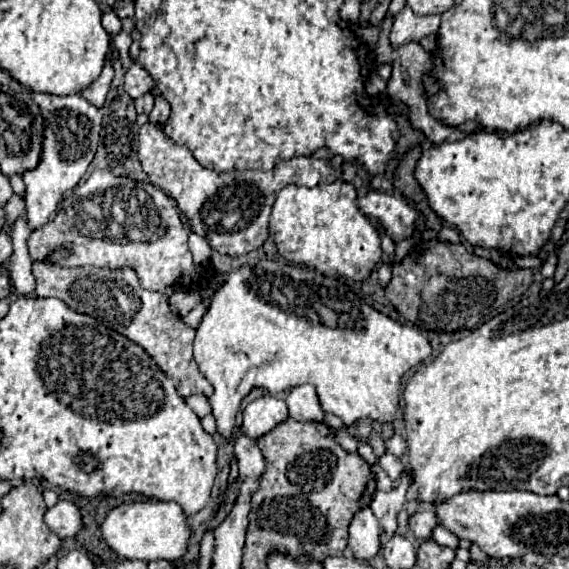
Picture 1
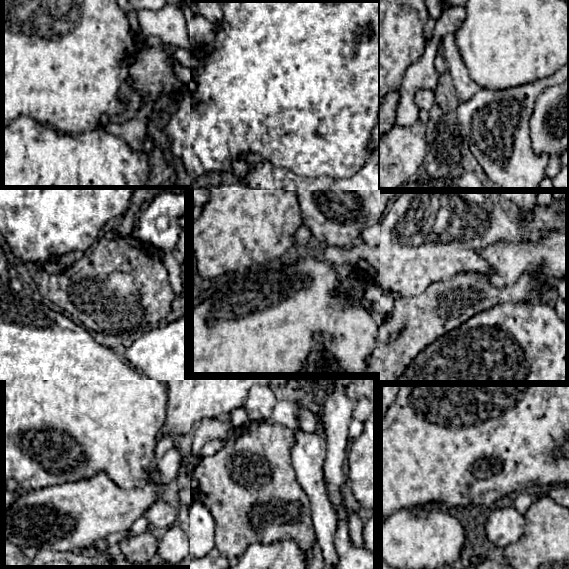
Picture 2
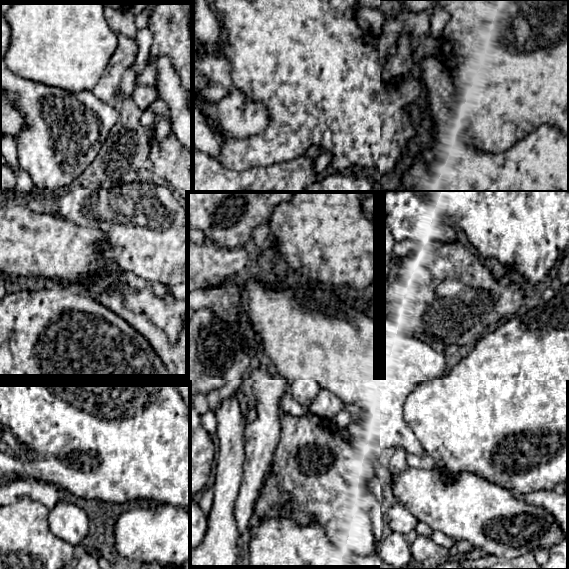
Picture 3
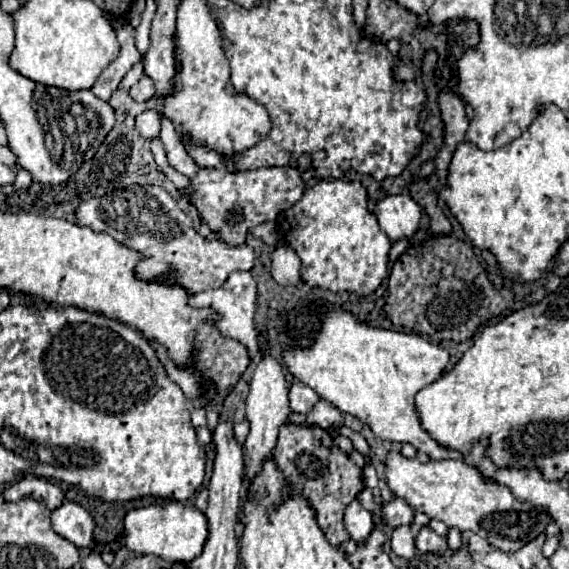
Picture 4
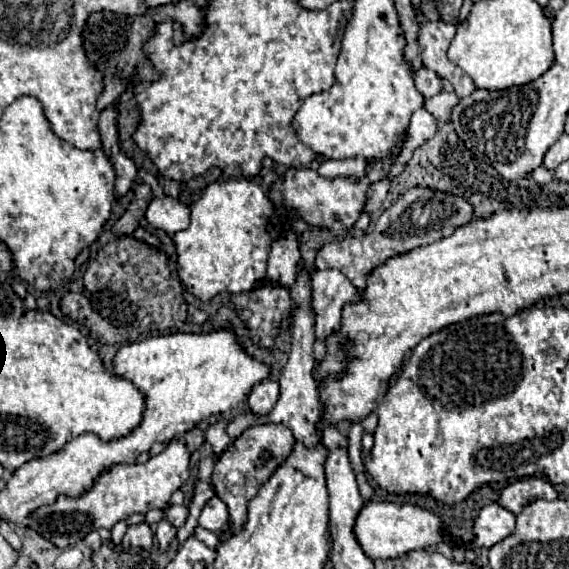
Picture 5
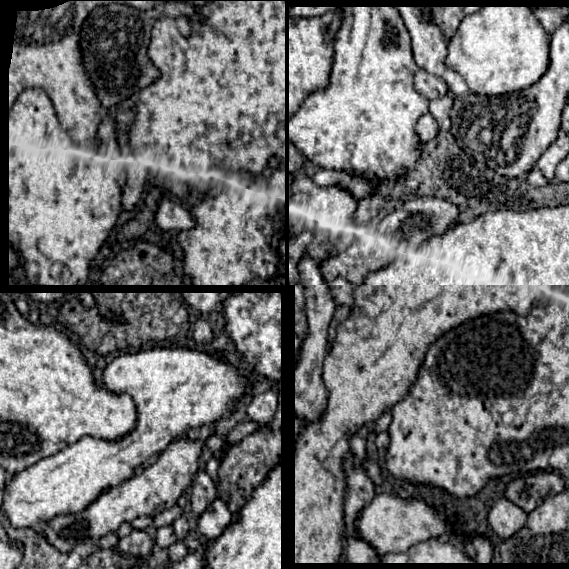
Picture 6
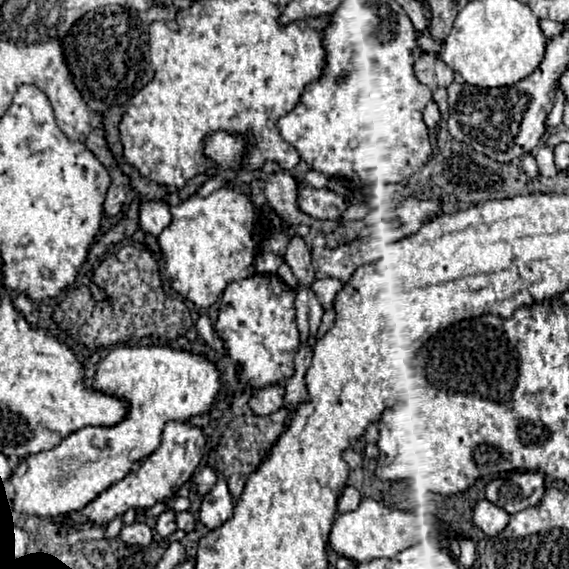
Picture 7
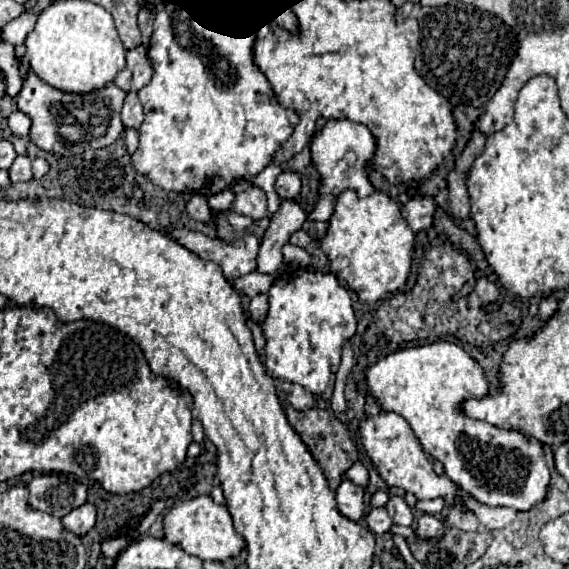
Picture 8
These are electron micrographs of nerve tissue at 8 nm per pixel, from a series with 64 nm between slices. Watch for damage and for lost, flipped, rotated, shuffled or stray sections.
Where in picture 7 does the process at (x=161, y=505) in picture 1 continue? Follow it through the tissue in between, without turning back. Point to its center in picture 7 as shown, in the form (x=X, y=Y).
(x=372, y=531)

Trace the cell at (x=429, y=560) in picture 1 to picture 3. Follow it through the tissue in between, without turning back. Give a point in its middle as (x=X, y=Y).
(x=423, y=550)

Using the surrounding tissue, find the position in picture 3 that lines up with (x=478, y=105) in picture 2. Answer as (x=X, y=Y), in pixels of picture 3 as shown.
(x=90, y=107)

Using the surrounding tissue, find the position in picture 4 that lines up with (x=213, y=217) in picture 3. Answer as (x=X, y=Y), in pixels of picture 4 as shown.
(x=218, y=219)

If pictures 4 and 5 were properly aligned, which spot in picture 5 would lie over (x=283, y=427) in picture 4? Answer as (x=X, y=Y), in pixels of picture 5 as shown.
(x=285, y=427)

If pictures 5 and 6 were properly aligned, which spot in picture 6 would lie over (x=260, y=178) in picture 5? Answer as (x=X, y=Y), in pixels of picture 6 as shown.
(x=264, y=179)

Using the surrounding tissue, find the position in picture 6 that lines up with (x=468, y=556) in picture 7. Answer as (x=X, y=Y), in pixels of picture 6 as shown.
(x=483, y=554)

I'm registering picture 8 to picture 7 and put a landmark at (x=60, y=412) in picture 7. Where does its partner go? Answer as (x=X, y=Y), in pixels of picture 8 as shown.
(x=509, y=409)

